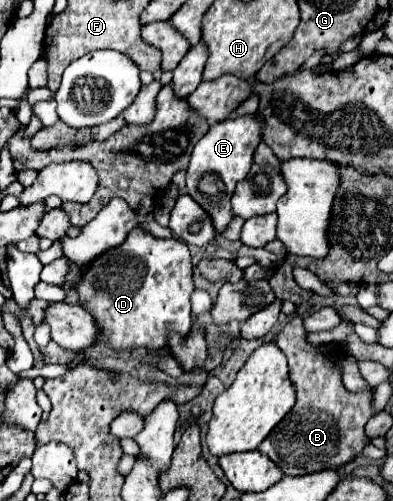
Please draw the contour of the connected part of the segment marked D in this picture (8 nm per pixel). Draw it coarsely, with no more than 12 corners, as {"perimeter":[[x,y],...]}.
{"perimeter":[[139,227],[77,285],[119,351],[185,337],[193,267]]}

